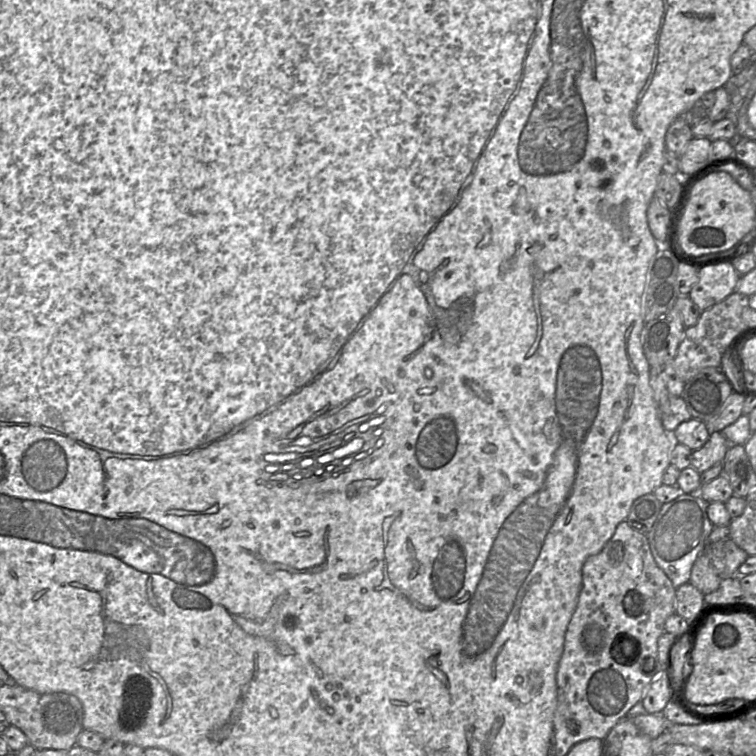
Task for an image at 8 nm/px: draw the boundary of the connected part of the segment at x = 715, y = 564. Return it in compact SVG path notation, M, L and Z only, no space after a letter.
M730 537L707 544L692 567L690 583L703 595L712 593L718 589L723 580L737 576L738 568L748 557L749 555L739 548Z

